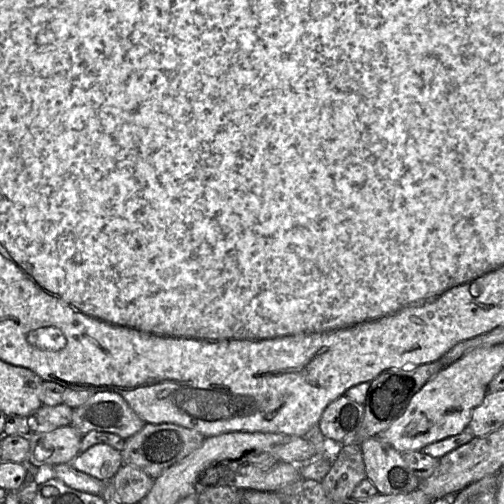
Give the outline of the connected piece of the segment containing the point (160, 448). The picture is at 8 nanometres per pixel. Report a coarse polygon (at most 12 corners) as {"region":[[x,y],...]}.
{"region":[[146,423],[125,439],[123,464],[155,479],[197,450],[201,433]]}

